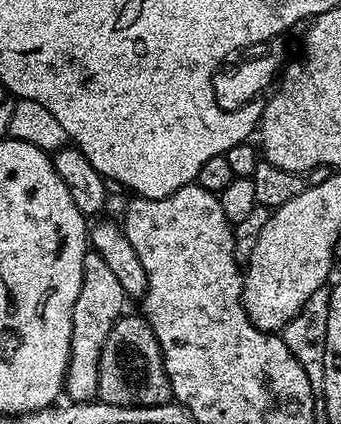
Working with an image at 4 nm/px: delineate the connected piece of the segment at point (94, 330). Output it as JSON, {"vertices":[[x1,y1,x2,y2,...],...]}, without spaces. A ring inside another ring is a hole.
{"vertices":[[88,250,83,263,81,290,77,294,77,302,73,306,73,334,71,335,71,353,67,363,67,379,65,392,72,401,91,402,99,395,99,359,101,346,105,346,105,338,109,338,109,330,113,330,116,320,124,315,125,297,121,290,121,282,109,270,105,258,93,250]]}

